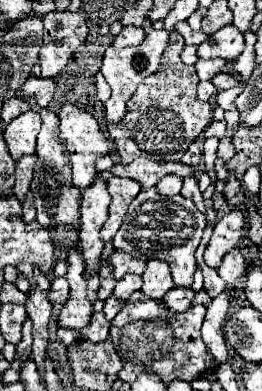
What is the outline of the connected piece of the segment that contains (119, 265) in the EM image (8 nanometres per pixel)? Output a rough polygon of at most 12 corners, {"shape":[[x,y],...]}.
{"shape":[[116,250],[110,256],[114,278],[146,270],[144,260]]}

